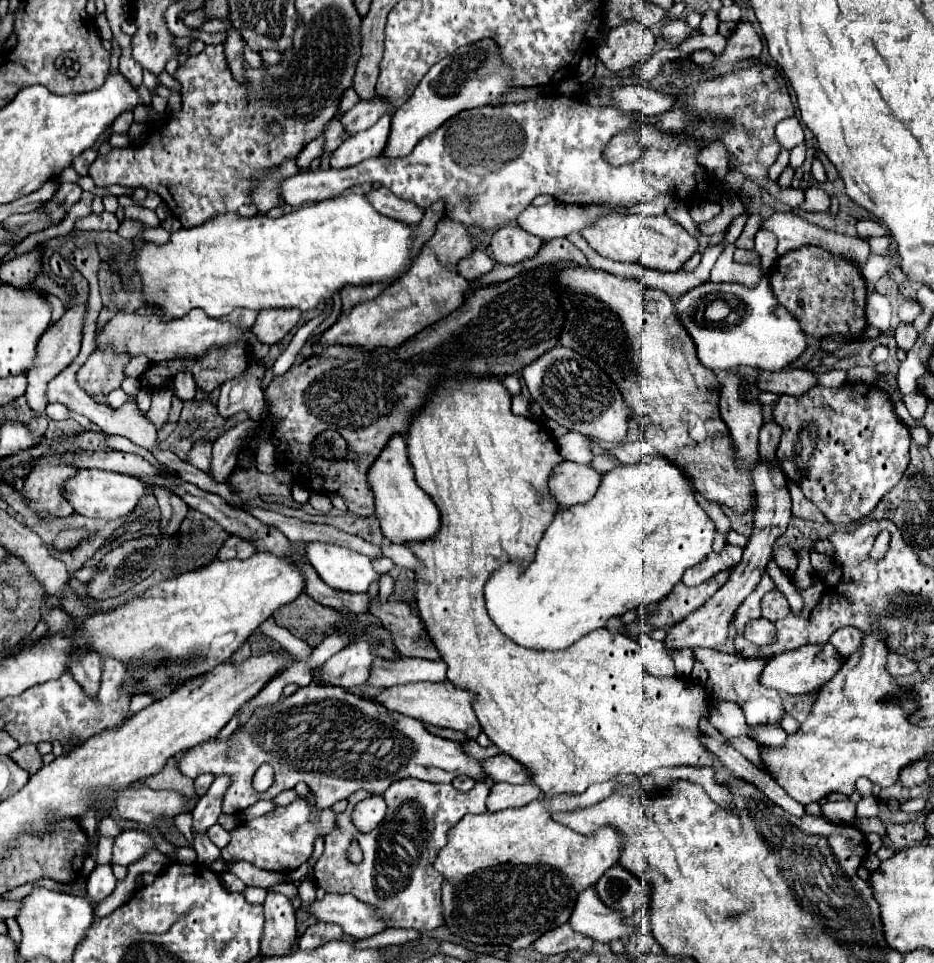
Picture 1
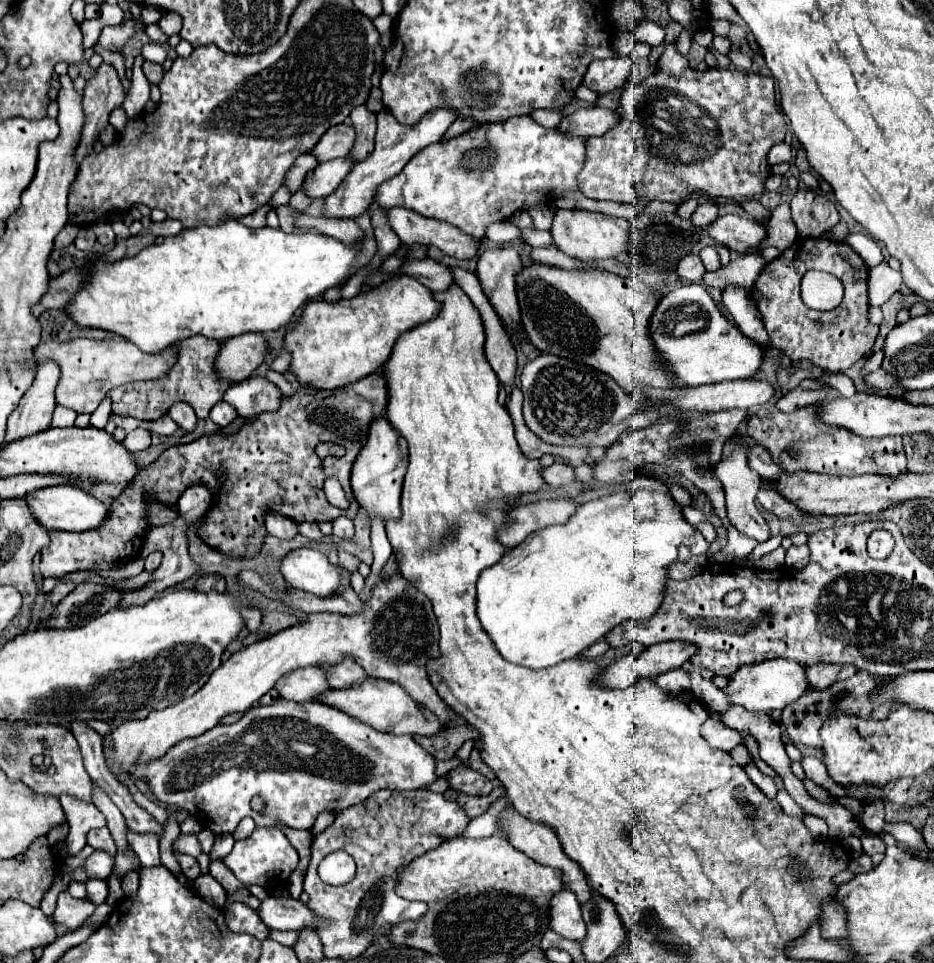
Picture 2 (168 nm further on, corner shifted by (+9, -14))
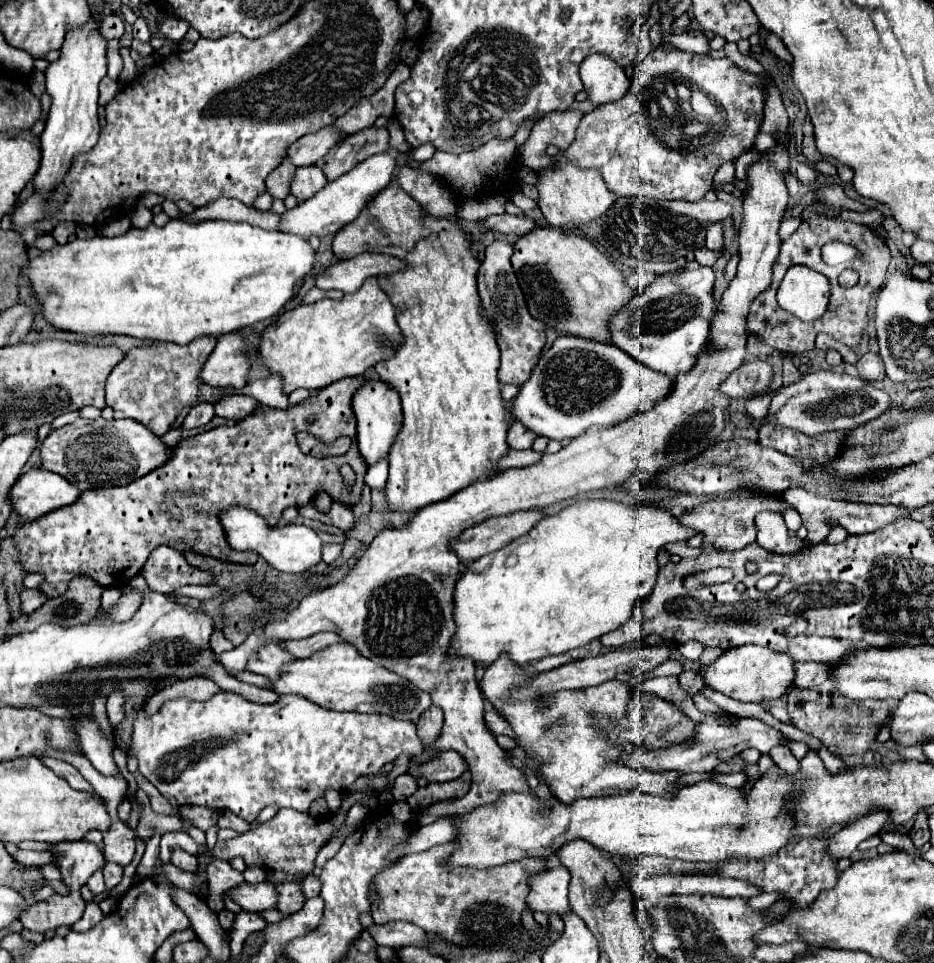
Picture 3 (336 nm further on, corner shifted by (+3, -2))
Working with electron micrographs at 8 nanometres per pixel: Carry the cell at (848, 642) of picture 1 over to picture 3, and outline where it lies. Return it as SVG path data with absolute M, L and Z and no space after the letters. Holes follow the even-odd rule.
M796 663L793 684L804 689L818 689L821 683L830 679L830 674L823 663Z

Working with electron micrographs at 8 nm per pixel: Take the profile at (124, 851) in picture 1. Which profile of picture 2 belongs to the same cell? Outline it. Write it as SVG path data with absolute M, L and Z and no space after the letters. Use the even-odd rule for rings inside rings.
M94 851L84 867L86 867L88 877L106 879L112 873L112 867L114 867L114 855L110 855L106 851Z

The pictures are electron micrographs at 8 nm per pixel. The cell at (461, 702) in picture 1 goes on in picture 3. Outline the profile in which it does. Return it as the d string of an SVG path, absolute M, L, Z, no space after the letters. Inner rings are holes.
M344 641L324 647L306 659L294 659L280 669L280 677L270 685L278 695L302 695L324 709L382 713L406 721L418 721L418 717L432 705L428 693L420 691L408 679L378 667L374 661L362 659L356 647Z

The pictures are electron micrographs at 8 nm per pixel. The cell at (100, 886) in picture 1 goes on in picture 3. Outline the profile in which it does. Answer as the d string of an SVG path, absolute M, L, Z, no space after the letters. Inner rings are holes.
M106 863L104 865L104 881L106 881L106 887L112 889L116 887L124 877L124 867L122 865L116 865L116 863Z

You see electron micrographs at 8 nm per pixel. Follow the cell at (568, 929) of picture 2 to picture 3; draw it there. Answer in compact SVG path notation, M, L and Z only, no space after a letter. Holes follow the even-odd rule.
M564 865L550 867L546 871L540 871L528 879L530 893L526 897L526 903L532 911L556 911L562 915L568 907L568 887L570 887L570 875Z

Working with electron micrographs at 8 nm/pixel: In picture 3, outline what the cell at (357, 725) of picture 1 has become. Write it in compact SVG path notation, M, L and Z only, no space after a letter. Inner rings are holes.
M220 691L208 701L170 699L152 717L146 717L144 709L138 711L132 723L132 743L128 755L138 759L138 771L174 805L204 805L210 809L230 809L244 821L252 823L258 813L278 803L306 813L310 803L324 795L328 787L350 787L358 777L378 773L386 763L392 763L400 753L422 753L422 743L416 739L402 739L402 733L394 735L394 729L412 729L412 721L394 721L388 715L362 715L340 713L322 709L316 703L300 695L282 695L280 703L260 705L252 703L236 693Z

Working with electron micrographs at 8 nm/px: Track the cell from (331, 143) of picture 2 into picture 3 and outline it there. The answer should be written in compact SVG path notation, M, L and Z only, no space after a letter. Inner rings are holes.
M324 127L322 131L304 135L296 143L292 143L286 151L286 157L294 167L314 165L338 143L340 143L340 133L334 127Z

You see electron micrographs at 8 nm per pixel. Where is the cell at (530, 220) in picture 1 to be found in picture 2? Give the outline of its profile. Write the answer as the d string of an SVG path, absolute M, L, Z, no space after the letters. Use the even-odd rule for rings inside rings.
M506 221L506 223L494 223L494 227L490 227L490 231L486 231L486 237L494 243L510 243L516 239L524 239L522 237L522 229L516 227L514 223Z

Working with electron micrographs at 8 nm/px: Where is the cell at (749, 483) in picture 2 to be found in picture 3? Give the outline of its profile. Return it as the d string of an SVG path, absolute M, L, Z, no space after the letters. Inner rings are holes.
M760 513L756 515L756 527L758 545L770 553L794 553L802 547L802 543L794 543L794 537L788 535L782 515Z

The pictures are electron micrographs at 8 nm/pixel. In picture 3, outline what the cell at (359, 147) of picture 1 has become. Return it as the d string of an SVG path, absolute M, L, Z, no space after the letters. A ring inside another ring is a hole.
M310 165L300 167L294 173L294 181L290 181L290 195L294 195L300 203L304 199L310 199L316 191L320 191L326 185L326 177L322 175L322 169Z

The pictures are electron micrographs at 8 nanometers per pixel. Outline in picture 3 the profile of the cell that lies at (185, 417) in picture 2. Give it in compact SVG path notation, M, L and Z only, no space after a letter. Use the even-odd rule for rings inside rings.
M200 403L200 405L192 407L192 411L186 415L186 419L182 423L182 429L204 427L212 417L214 417L214 405L212 403Z

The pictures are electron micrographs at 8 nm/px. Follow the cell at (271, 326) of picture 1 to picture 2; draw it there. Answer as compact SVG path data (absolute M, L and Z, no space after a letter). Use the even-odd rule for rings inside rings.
M244 333L230 337L222 345L222 355L218 355L218 373L234 379L234 383L244 381L262 363L266 351L268 341L264 335Z

